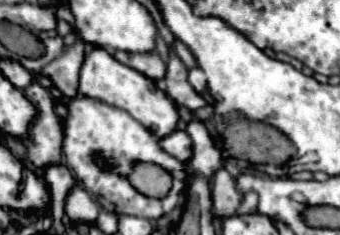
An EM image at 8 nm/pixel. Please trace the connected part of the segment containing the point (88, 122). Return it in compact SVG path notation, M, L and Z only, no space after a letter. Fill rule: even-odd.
M89 97L73 99L69 103L69 117L65 121L63 155L65 155L65 163L71 167L71 171L75 171L75 177L81 183L81 187L91 195L97 195L97 201L105 211L127 213L145 219L159 219L161 215L171 213L173 207L177 205L177 197L185 191L187 177L189 177L187 165L171 157L167 151L163 151L157 139L153 139L153 133L149 133L149 129L145 129L137 119L133 119L123 109L117 109L113 105ZM97 153L101 153L101 159L105 161L103 169L99 167L97 159L93 159ZM137 161L157 163L163 169L167 169L171 175L177 175L173 177L175 185L167 197L149 199L129 183L129 175Z

